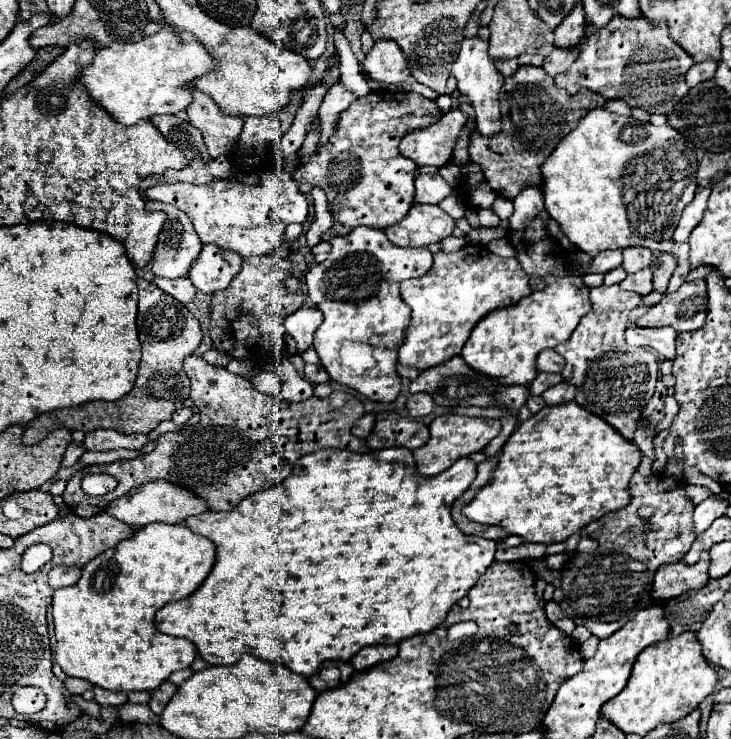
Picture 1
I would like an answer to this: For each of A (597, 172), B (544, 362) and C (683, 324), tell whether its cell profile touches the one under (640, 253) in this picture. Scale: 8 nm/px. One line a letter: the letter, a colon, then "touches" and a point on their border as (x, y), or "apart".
A: touches (641, 246)
B: apart
C: apart

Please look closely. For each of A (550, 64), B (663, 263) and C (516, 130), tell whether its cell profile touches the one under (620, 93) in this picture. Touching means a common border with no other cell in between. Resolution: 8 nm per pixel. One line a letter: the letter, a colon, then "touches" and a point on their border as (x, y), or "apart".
A: touches (571, 65)
B: apart
C: touches (597, 92)

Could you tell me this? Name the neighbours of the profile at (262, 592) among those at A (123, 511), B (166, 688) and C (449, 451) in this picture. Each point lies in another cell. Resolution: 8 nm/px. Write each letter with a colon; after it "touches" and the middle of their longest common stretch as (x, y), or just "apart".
A: touches (195, 515)
B: apart
C: touches (437, 473)

